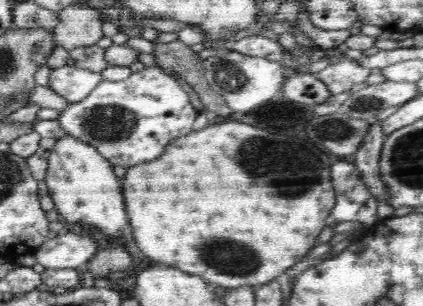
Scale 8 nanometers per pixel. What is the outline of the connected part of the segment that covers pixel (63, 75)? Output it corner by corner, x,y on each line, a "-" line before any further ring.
65,65
52,69
48,87
69,103
81,102
101,81
101,73

